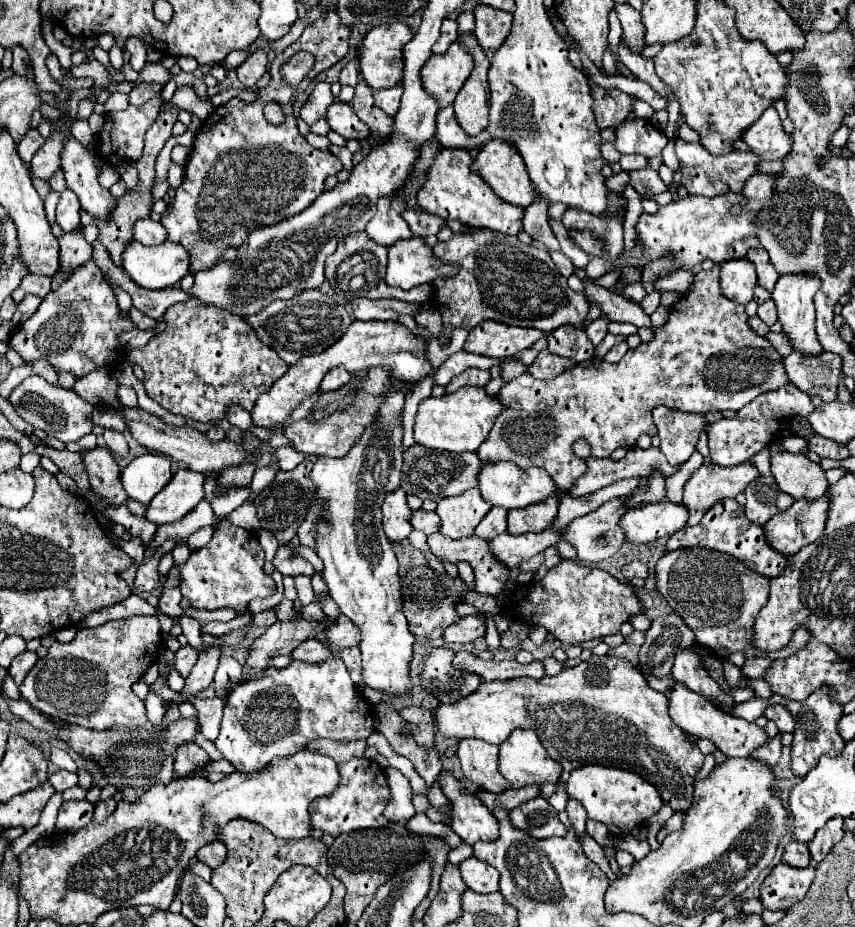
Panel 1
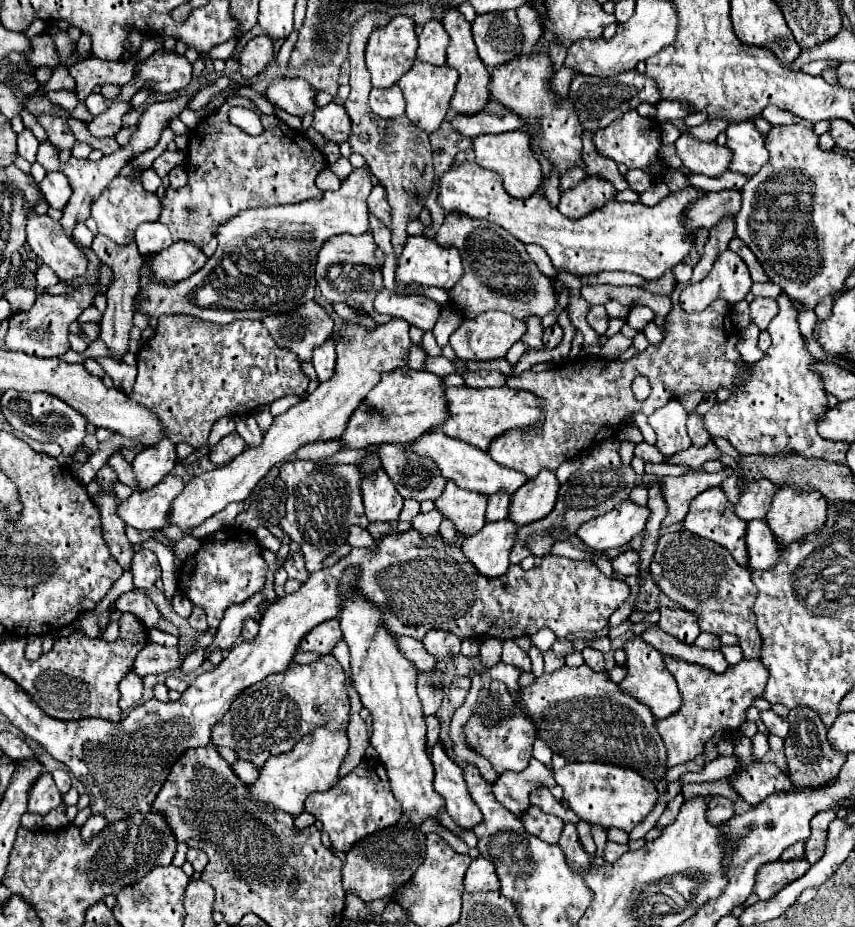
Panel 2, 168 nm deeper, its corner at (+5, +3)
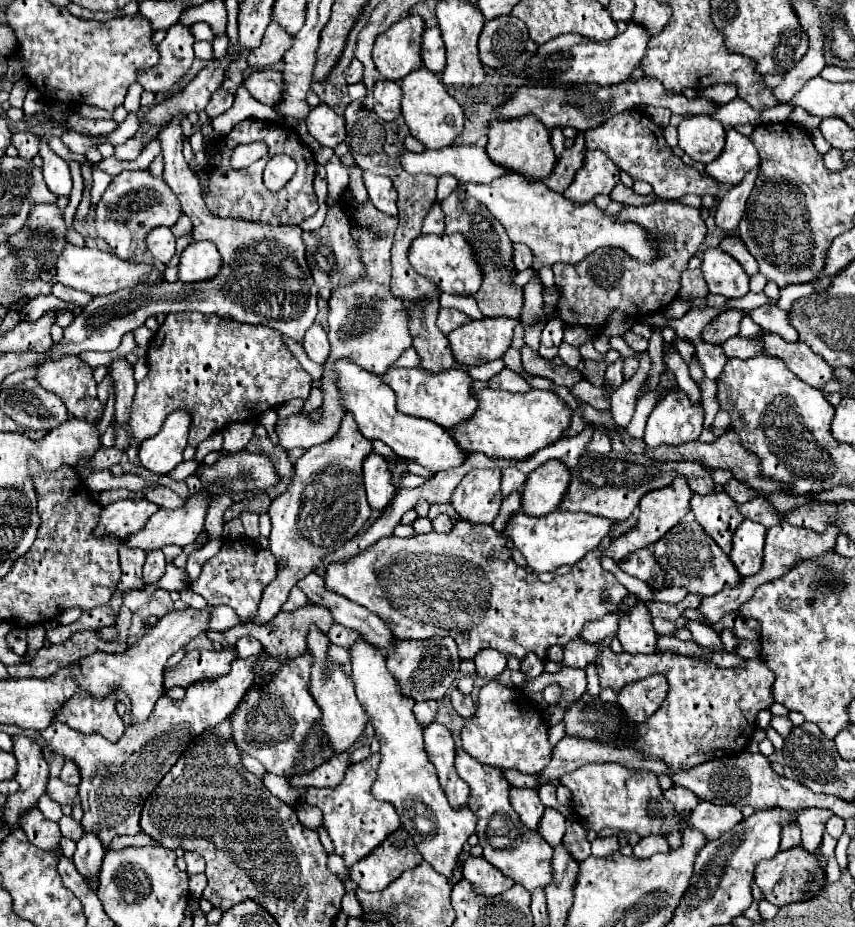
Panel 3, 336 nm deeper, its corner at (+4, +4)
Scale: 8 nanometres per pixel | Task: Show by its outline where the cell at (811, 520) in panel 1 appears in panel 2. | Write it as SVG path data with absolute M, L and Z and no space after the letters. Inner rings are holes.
M765 521L747 523L745 533L747 553L749 553L749 565L747 569L769 569L779 559L781 551L777 551L777 543L773 543L773 533L769 531L769 525Z

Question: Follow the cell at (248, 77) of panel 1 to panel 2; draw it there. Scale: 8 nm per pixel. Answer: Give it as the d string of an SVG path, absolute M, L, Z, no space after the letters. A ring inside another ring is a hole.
M259 35L259 37L253 37L241 51L241 59L239 59L239 65L241 65L241 75L243 77L255 77L257 73L261 73L267 63L273 59L275 55L275 49L273 49L273 39L267 37L267 35Z

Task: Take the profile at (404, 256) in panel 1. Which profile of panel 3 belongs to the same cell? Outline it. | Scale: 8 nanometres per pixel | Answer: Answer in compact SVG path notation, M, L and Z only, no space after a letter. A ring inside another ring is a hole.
M428 234L428 236L418 236L410 250L408 250L408 258L412 268L422 274L424 278L428 278L430 282L438 284L440 290L448 292L448 294L460 294L460 296L474 296L480 288L482 276L480 276L480 268L472 256L472 248L468 246L466 238L462 234Z

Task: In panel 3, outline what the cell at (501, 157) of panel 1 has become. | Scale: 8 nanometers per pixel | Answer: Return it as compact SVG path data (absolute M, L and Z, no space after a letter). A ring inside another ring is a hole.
M524 116L514 120L494 120L486 136L486 152L490 154L490 158L494 158L494 162L498 162L498 166L510 166L510 172L522 174L528 182L538 182L552 174L556 158L550 146L550 132L542 122L538 122L538 118Z

